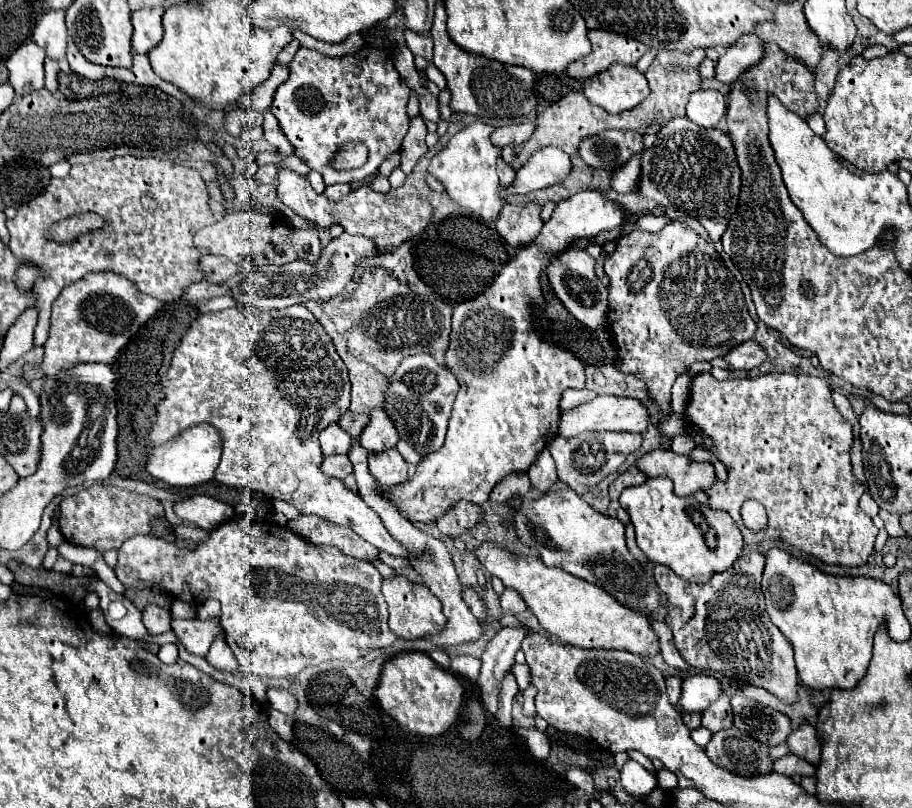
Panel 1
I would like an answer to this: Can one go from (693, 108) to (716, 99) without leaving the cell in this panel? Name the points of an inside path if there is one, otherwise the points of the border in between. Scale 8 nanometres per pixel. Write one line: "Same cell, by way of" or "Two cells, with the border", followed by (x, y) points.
Same cell, by way of (706, 109)

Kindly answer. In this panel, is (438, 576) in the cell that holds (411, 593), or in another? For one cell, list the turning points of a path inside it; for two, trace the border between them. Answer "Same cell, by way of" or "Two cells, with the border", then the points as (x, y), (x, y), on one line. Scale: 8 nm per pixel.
Two cells, with the border (425, 585), (439, 598), (444, 617), (447, 617), (447, 625), (444, 625), (443, 631), (440, 631), (440, 634), (437, 635), (430, 635), (426, 639)

